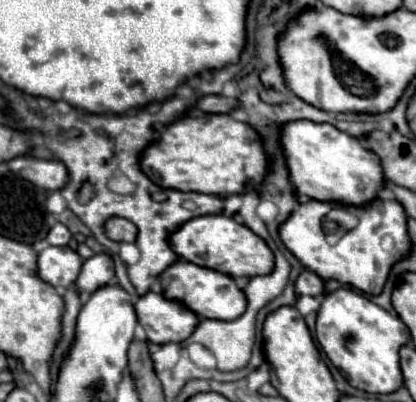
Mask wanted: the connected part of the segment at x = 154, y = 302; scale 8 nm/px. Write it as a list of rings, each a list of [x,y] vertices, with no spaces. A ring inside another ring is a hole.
[[[156,292],[140,296],[134,308],[140,324],[144,326],[146,338],[152,344],[184,342],[200,322],[200,318],[184,304],[168,300],[164,294]]]

